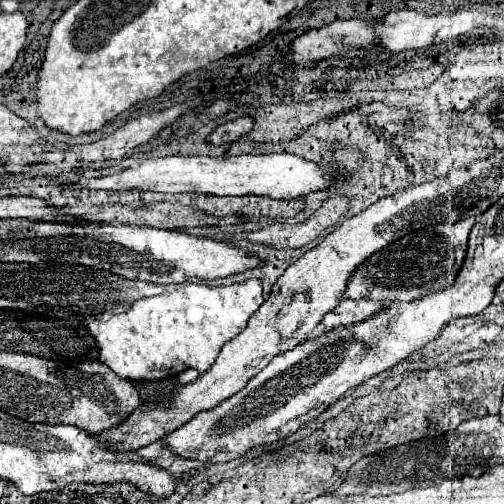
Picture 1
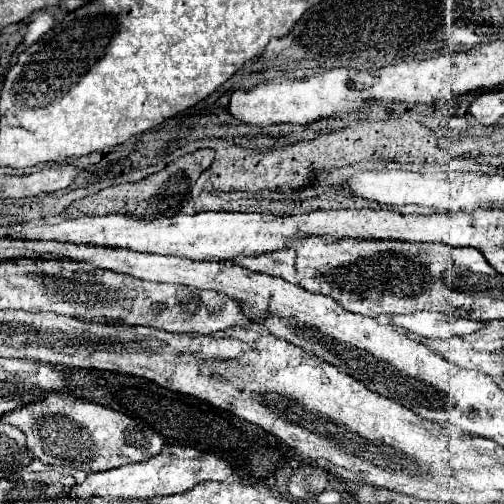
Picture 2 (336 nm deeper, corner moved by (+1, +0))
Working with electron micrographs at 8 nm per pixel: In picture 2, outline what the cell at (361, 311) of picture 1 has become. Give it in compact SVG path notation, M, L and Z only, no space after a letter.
M417 311L409 315L391 315L391 325L407 329L427 339L447 339L447 337L463 336L475 332L483 327L484 323L456 318L445 313Z

